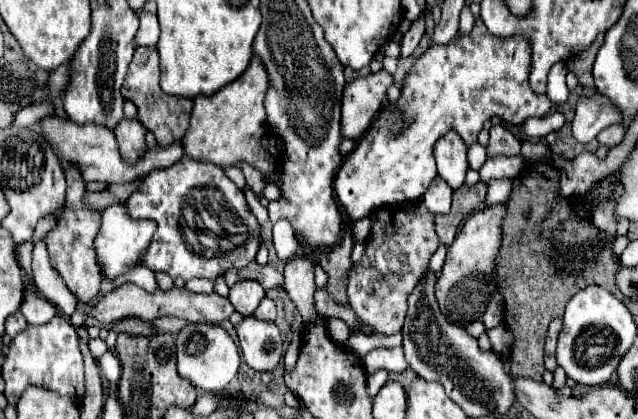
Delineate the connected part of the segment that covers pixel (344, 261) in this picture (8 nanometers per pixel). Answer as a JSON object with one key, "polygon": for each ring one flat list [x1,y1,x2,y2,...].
{"polygon":[[346,227,340,245,332,247,328,253,322,253,322,257,320,257,320,267,328,273,328,283,326,283,324,289,328,291,328,295,336,303,340,303,344,307,348,307,348,297,346,297,348,273,354,267,354,263,350,259,352,247,354,247,352,231,348,231,348,227]]}

